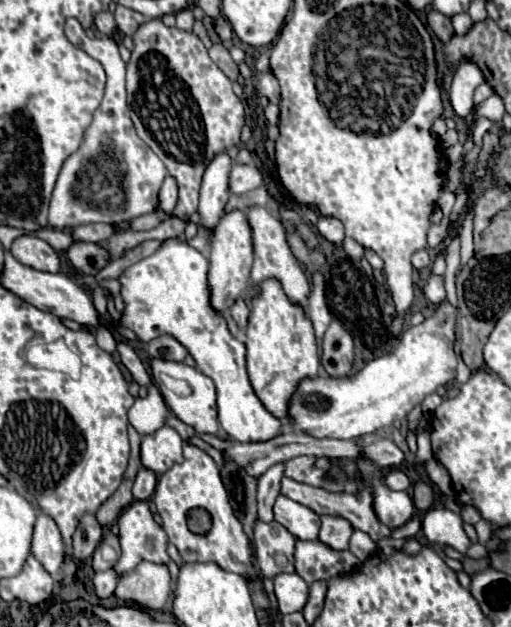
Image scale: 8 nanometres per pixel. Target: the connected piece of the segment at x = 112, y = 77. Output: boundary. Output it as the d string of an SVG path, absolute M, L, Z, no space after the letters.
M76 19L66 21L66 37L72 45L86 51L102 63L106 71L106 89L90 127L86 129L82 147L70 155L58 175L50 199L48 225L52 229L78 227L84 223L114 223L152 213L158 207L158 191L166 177L164 163L136 135L126 115L126 63L118 53L118 45L110 37L88 37Z

